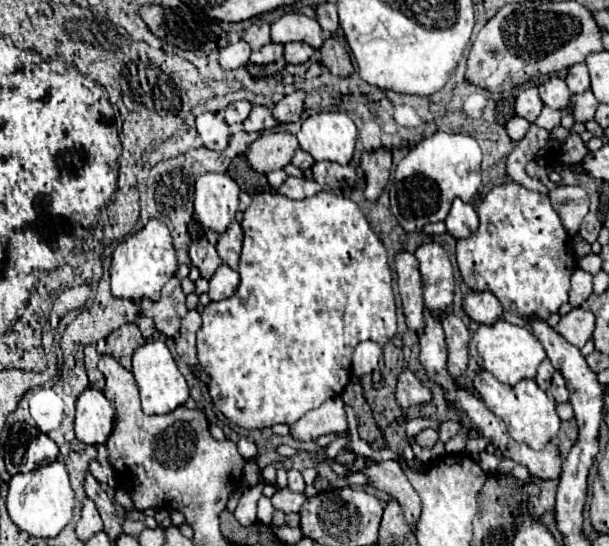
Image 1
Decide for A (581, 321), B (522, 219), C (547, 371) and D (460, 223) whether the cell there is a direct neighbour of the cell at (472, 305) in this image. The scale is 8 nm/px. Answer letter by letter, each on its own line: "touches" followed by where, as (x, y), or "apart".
A: apart
B: touches (492, 294)
C: apart
D: apart

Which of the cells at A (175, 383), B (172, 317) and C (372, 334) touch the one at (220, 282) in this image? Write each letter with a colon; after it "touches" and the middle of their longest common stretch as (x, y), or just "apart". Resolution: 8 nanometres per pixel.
A: apart
B: apart
C: touches (234, 291)

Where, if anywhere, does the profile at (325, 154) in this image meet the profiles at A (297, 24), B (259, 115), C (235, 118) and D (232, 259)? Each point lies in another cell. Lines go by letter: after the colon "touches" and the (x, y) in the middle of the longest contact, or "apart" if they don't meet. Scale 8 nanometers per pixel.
A: apart
B: apart
C: apart
D: apart

